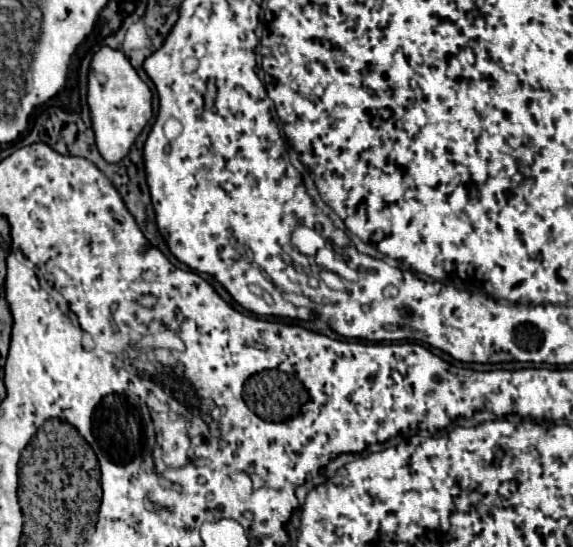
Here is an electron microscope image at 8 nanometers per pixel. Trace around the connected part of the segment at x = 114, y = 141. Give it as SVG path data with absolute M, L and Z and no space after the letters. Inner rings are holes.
M101 47L93 55L87 79L87 105L91 113L97 149L107 163L119 163L129 153L137 135L143 131L143 127L153 115L151 89L135 73L123 51L111 47Z

